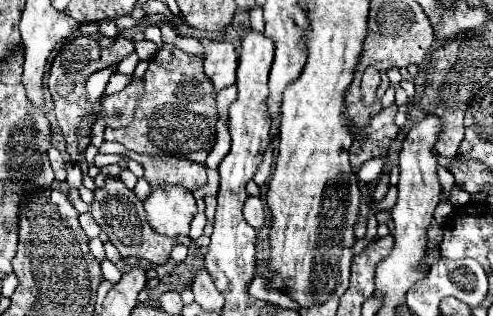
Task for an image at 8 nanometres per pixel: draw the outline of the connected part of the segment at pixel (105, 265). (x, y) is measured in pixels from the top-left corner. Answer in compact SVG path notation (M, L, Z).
M104 260L100 263L101 271L104 279L110 282L118 282L121 279L122 273L117 268L116 264L109 260Z

